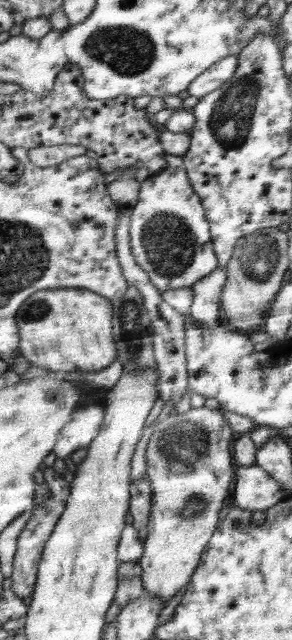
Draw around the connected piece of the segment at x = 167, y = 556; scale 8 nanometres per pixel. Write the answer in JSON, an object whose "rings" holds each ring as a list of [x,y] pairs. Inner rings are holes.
{"rings":[[[206,406],[200,408],[191,408],[185,413],[174,412],[159,421],[155,427],[153,427],[153,433],[151,433],[151,439],[147,443],[146,460],[147,467],[145,470],[145,477],[152,482],[153,499],[152,499],[152,511],[149,516],[149,523],[146,525],[148,534],[144,542],[144,555],[142,555],[138,561],[138,564],[142,568],[142,584],[145,592],[158,593],[161,600],[165,600],[168,603],[169,600],[179,591],[183,586],[192,580],[193,573],[200,565],[200,561],[203,559],[203,553],[207,551],[208,544],[211,543],[209,539],[212,539],[211,535],[219,527],[219,511],[223,509],[227,497],[229,497],[229,487],[231,487],[231,475],[233,475],[233,457],[231,457],[231,441],[233,441],[233,431],[225,421],[223,413],[219,409],[210,409]]]}

